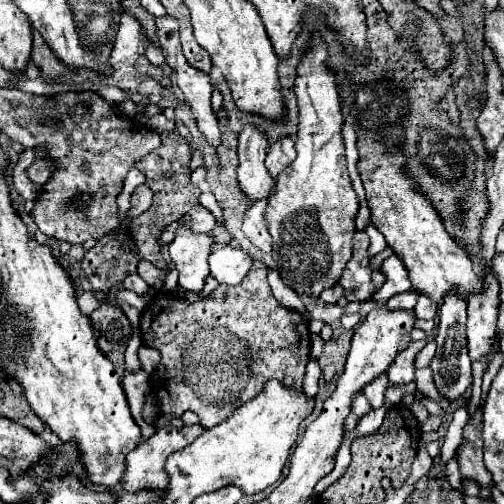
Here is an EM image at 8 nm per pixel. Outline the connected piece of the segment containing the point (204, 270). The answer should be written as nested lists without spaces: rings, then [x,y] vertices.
[[[188,224],[180,226],[176,230],[176,238],[174,242],[170,244],[170,258],[172,262],[176,264],[176,270],[178,270],[178,286],[184,288],[184,290],[202,290],[204,288],[204,282],[210,274],[208,270],[208,256],[212,252],[212,246],[214,246],[214,236],[208,234],[208,232],[194,232]]]

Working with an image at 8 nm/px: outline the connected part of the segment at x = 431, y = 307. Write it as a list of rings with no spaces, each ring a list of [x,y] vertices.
[[[418,294],[418,304],[416,304],[414,312],[416,312],[418,318],[432,320],[436,316],[436,312],[438,312],[438,304],[432,298],[428,298],[426,294]]]

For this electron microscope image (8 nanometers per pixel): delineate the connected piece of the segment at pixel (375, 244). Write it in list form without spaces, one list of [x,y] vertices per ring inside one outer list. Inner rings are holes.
[[[372,222],[366,224],[364,232],[366,232],[368,238],[370,238],[370,248],[368,248],[368,252],[370,252],[372,256],[378,254],[378,252],[382,252],[382,250],[386,248],[386,240],[384,240],[384,236],[382,236],[378,230],[374,230],[374,224],[372,224]]]

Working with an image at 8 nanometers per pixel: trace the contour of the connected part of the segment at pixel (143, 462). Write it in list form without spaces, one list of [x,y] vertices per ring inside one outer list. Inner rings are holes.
[[[192,424],[192,426],[182,426],[182,428],[174,428],[174,426],[162,426],[158,428],[146,442],[142,442],[138,448],[134,448],[128,456],[126,456],[126,472],[122,478],[122,486],[128,492],[138,492],[142,488],[166,488],[168,486],[168,474],[164,470],[164,462],[172,452],[182,450],[184,446],[188,446],[190,442],[196,440],[196,436],[200,436],[206,428],[200,424]]]

